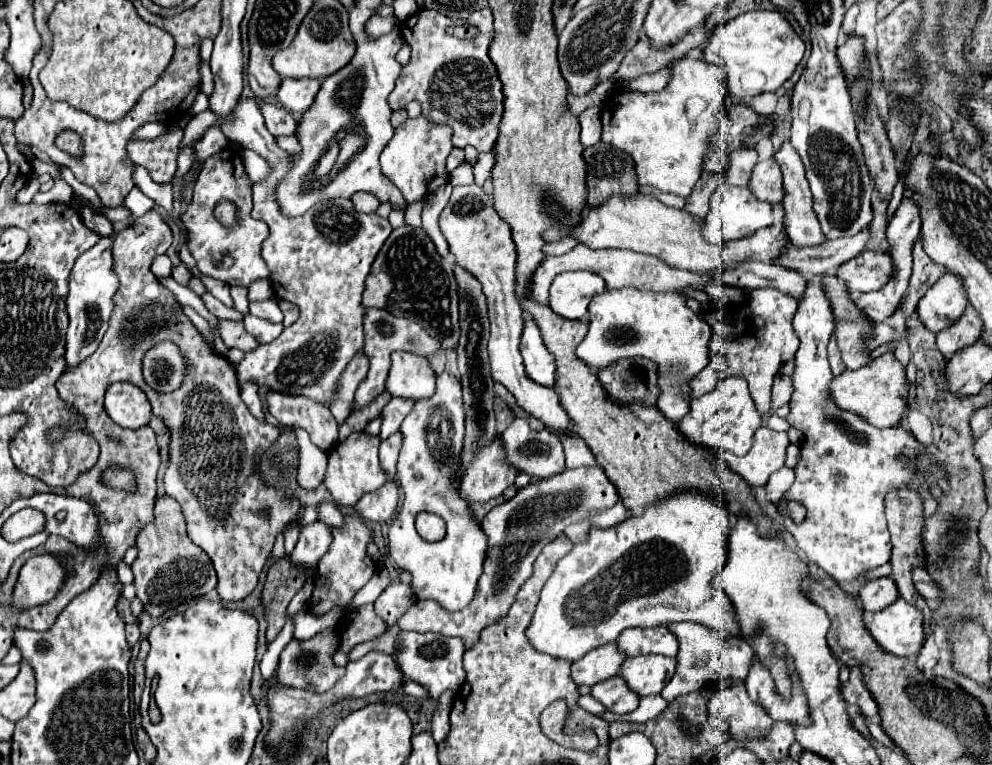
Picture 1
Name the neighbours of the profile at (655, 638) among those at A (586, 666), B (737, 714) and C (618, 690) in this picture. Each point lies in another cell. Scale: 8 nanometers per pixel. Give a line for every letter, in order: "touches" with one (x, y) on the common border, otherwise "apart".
A: touches (619, 651)
B: apart
C: apart

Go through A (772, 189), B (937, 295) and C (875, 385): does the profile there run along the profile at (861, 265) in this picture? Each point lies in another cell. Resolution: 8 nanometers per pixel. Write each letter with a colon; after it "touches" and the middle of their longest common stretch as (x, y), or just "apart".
A: apart
B: apart
C: apart

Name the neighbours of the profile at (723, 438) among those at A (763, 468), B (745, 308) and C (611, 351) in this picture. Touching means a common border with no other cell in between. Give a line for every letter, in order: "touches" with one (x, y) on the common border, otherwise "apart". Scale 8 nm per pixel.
A: touches (746, 452)
B: touches (747, 388)
C: touches (686, 412)

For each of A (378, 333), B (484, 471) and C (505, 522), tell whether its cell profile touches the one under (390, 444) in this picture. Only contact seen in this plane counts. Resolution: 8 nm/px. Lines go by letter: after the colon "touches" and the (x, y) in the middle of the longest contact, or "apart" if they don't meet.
A: apart
B: apart
C: apart

